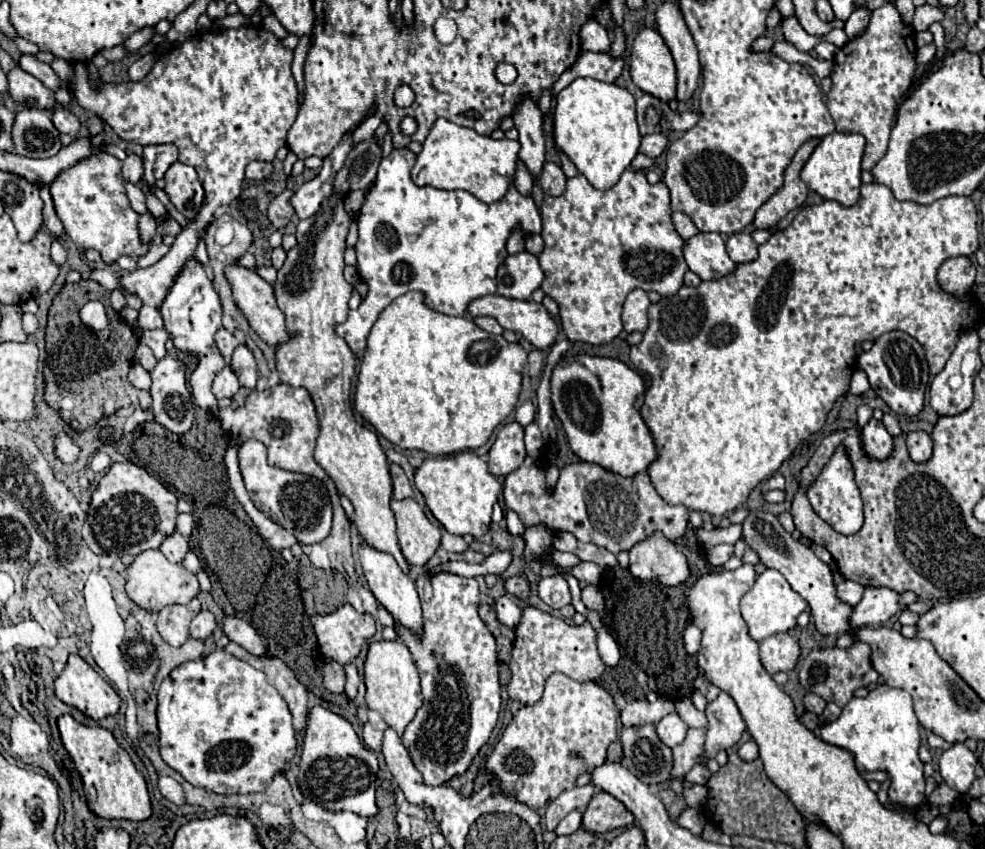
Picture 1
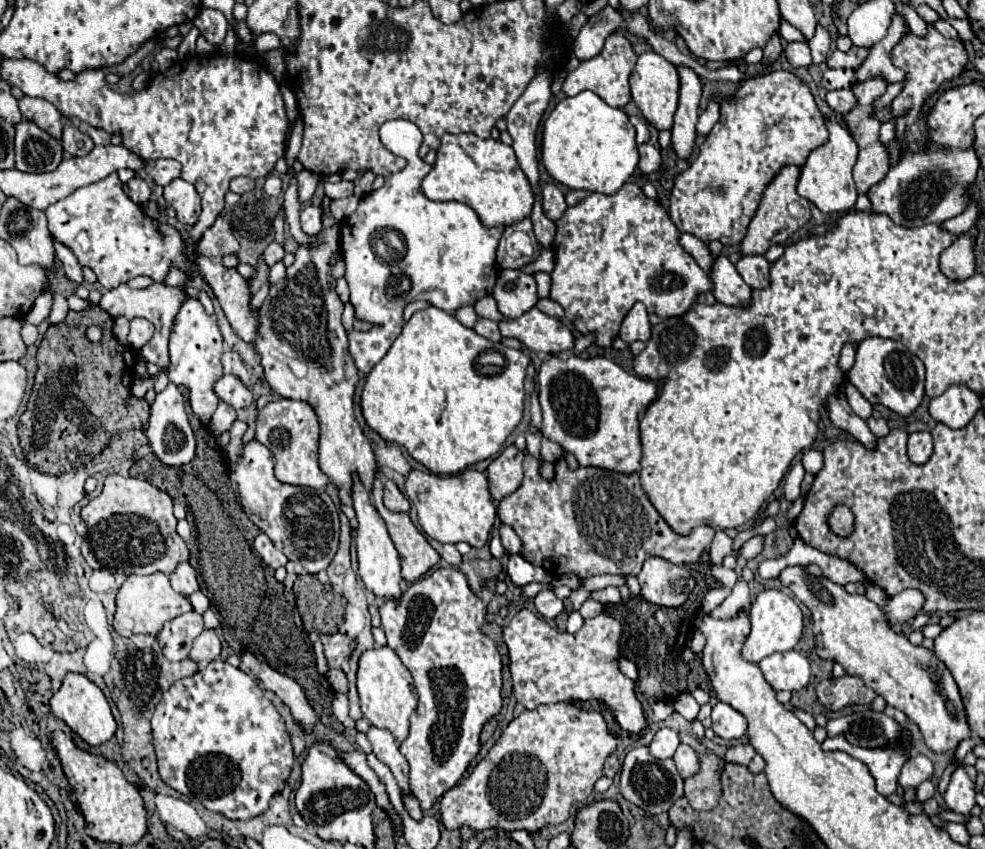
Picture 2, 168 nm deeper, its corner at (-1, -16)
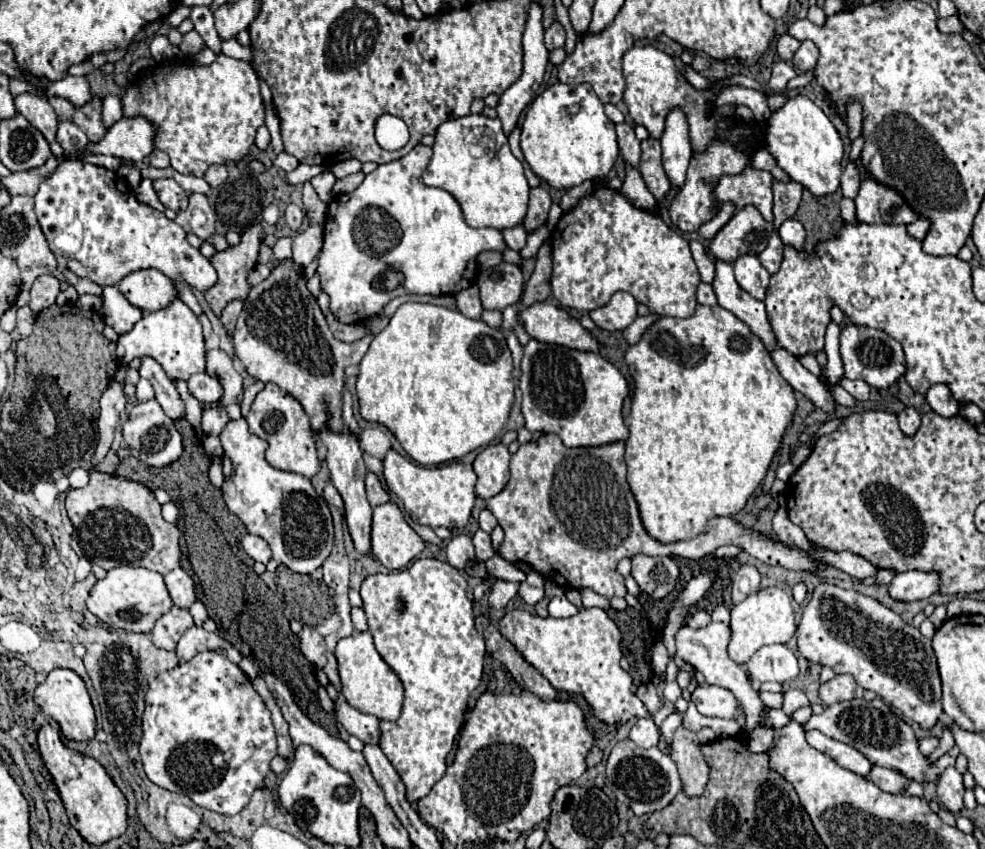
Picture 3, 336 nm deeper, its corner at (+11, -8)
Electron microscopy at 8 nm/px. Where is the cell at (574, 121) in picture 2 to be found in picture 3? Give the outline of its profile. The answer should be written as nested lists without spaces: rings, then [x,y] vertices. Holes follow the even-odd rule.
[[[561,82],[549,86],[529,106],[521,126],[521,150],[535,176],[557,190],[607,176],[619,156],[615,124],[607,118],[591,84],[569,86]]]

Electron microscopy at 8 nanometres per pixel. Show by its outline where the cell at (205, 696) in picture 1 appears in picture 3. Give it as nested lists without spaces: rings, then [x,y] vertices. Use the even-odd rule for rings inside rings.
[[[209,650],[189,662],[179,662],[173,670],[161,672],[149,684],[139,750],[147,778],[157,786],[177,794],[181,786],[197,806],[217,814],[239,814],[247,806],[253,790],[261,788],[271,770],[269,762],[277,756],[277,736],[271,724],[271,712],[251,686],[251,680],[221,652]]]

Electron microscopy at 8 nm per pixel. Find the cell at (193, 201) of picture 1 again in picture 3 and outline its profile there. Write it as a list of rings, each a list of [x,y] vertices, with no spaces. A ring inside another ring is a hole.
[[[159,178],[153,180],[153,188],[163,202],[165,208],[171,208],[175,212],[181,212],[187,208],[187,192],[173,180],[173,178]]]

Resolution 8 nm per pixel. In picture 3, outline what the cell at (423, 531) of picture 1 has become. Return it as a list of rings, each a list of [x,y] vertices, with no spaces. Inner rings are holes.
[[[395,502],[373,508],[371,544],[375,558],[389,570],[403,570],[425,548]]]

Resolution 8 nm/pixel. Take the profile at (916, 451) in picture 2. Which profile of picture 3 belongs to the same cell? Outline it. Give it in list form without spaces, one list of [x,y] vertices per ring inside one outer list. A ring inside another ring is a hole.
[[[905,408],[901,414],[899,414],[899,428],[905,436],[913,436],[921,426],[921,416],[917,414],[917,410],[913,408]]]

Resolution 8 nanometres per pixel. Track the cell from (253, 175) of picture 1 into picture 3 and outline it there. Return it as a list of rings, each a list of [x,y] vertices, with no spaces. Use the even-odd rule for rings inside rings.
[[[211,166],[211,168],[205,172],[205,180],[211,184],[211,188],[221,186],[221,184],[227,180],[227,168],[225,168],[225,166]]]

